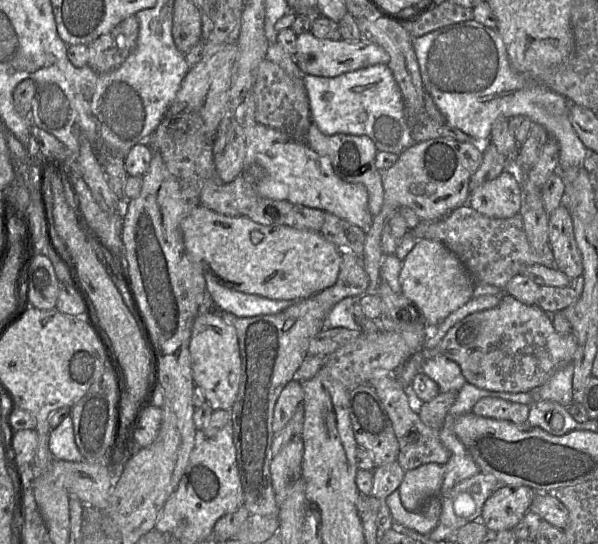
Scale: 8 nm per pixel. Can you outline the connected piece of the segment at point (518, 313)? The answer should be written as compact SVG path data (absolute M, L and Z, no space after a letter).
M505 293L500 299L495 308L472 313L456 323L436 347L423 347L413 354L397 371L398 381L403 386L411 385L426 360L435 356L445 356L460 366L468 383L478 388L494 392L531 392L548 382L561 367L573 362L578 348L577 339L573 333L567 335L557 333L551 314L546 313L537 305L525 305Z

